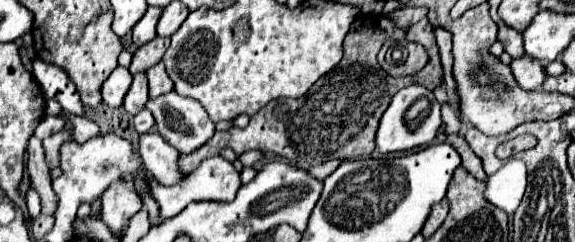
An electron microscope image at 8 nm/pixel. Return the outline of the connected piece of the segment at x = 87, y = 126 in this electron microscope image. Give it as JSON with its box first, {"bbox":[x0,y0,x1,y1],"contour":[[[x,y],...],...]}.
{"bbox":[67,114,99,144],"contour":[[[67,114],[71,126],[73,126],[73,136],[77,138],[77,142],[81,144],[83,140],[91,138],[91,134],[99,134],[99,126],[95,122],[91,122],[89,118],[85,116],[75,116],[75,114]]]}

